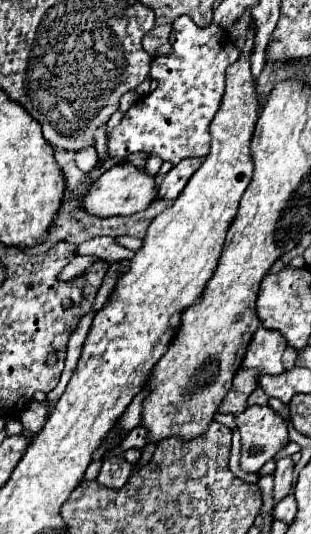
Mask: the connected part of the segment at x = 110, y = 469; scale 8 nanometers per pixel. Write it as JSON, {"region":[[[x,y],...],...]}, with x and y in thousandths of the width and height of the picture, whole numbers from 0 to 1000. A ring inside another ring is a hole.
{"region":[[[357,852],[331,860],[331,875],[312,901],[331,904],[338,912],[395,912],[421,890],[428,890],[428,871],[408,867],[395,852]]]}

